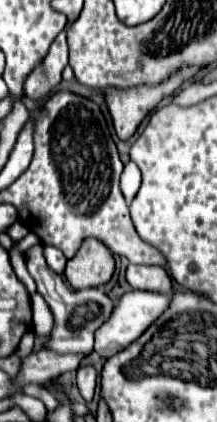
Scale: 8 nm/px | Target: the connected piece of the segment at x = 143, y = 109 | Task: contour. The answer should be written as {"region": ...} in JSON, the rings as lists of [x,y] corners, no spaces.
{"region":[[[182,67],[180,73],[172,73],[168,81],[154,85],[154,87],[140,87],[140,89],[104,89],[106,103],[110,109],[110,115],[114,119],[114,127],[120,139],[130,139],[142,119],[152,111],[162,97],[172,95],[186,79],[190,79],[194,73],[198,73],[200,67]]]}

